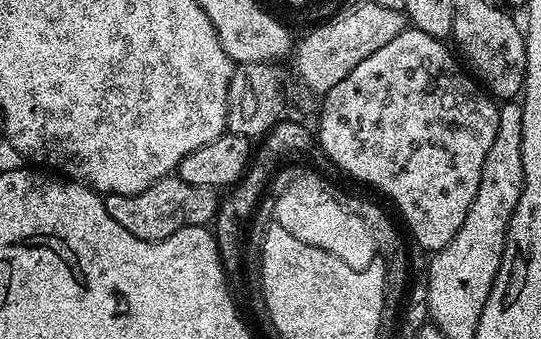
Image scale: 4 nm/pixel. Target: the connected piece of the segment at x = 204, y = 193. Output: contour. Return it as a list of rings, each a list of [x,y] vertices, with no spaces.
[[[166,177],[155,181],[147,189],[134,195],[106,195],[107,213],[119,221],[127,233],[143,241],[158,243],[184,227],[203,227],[212,224],[219,206],[219,199],[212,190],[184,183],[178,177]]]

